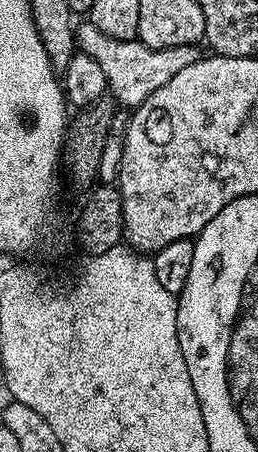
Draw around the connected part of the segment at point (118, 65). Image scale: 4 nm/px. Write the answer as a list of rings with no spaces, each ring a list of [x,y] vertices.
[[[87,20],[82,21],[75,30],[77,36],[77,49],[80,53],[91,56],[103,68],[103,76],[107,76],[108,93],[117,99],[125,108],[136,108],[151,96],[151,92],[163,88],[171,76],[183,72],[183,68],[191,68],[199,57],[197,46],[180,46],[179,48],[147,48],[139,41],[111,40],[104,32],[99,32]]]

